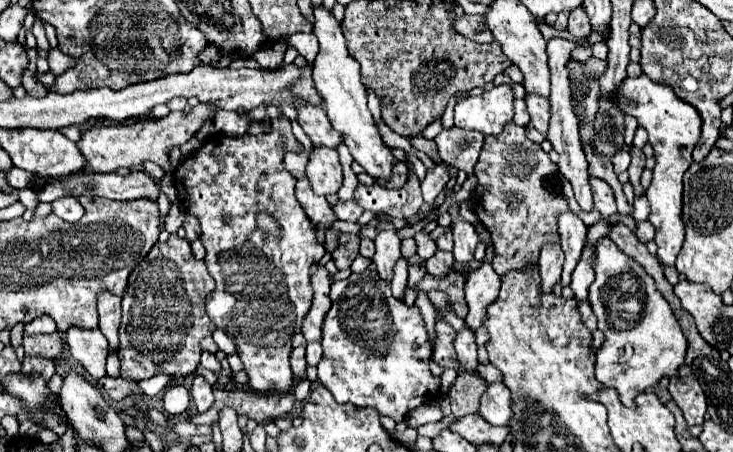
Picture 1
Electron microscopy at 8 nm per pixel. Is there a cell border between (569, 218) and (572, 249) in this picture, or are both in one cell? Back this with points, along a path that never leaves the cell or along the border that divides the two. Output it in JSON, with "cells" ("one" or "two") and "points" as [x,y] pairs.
{"cells":"one","points":[[573,242]]}

